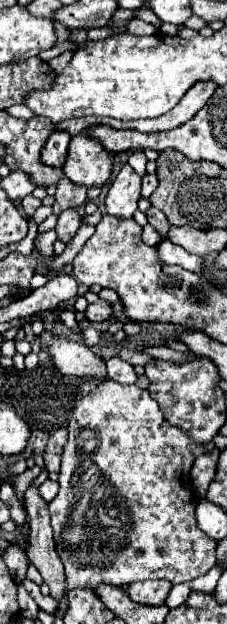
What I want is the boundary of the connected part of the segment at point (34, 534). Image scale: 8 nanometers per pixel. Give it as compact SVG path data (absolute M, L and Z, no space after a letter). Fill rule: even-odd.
M42 470L26 490L24 506L30 516L30 548L26 556L38 568L44 582L50 586L50 596L58 600L62 596L66 582L64 582L62 562L56 554L54 540L52 540L48 502L42 500L42 496L38 494L38 486L46 482L46 478L48 478L48 470Z

